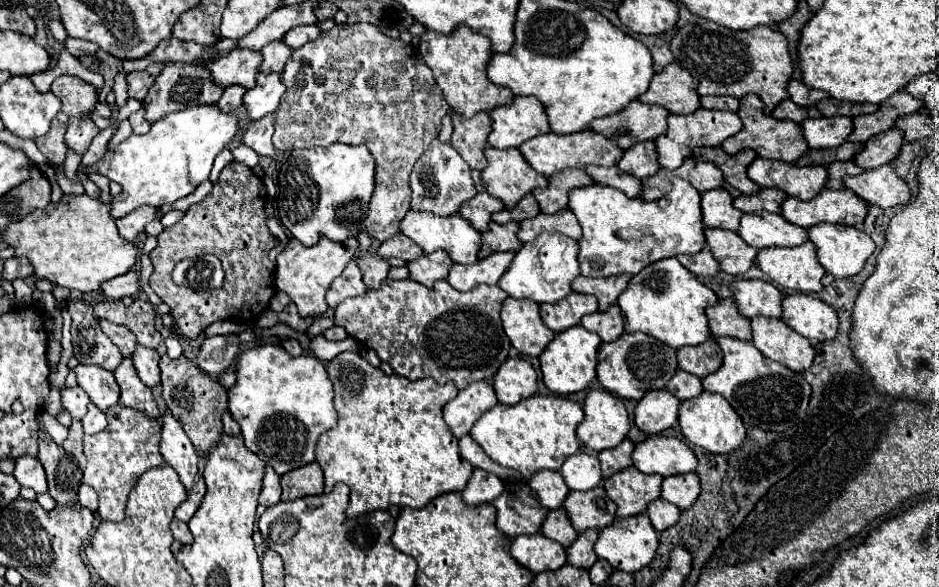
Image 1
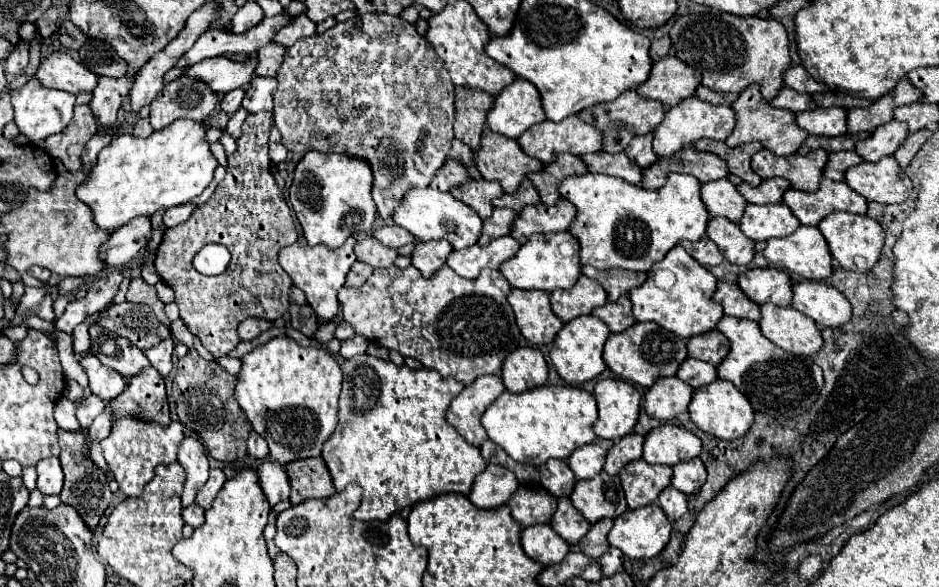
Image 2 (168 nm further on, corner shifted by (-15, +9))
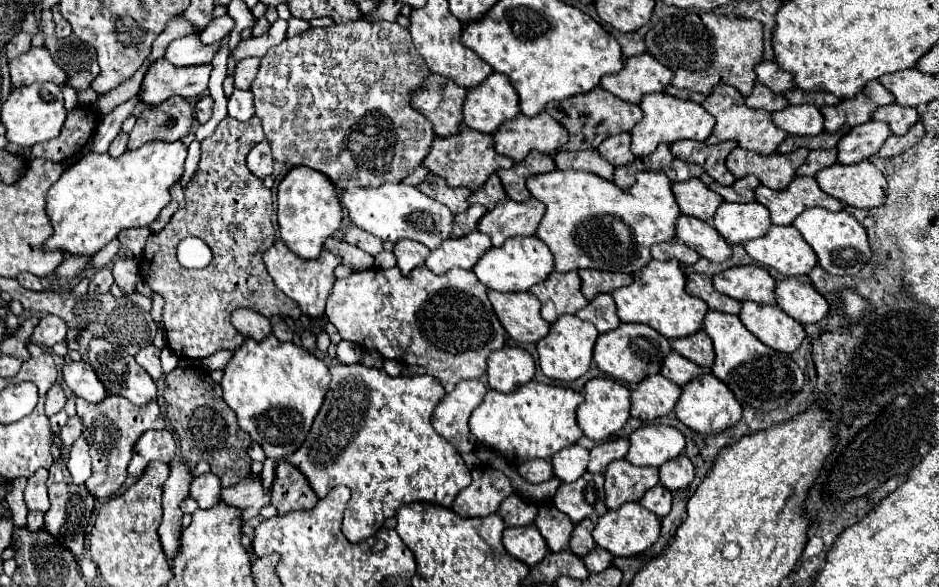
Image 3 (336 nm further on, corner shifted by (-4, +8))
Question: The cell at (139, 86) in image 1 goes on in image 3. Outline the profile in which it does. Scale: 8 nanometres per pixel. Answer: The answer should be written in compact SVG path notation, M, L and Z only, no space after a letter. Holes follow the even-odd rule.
M186 35L182 39L176 39L166 49L166 59L176 67L190 67L190 65L204 65L210 63L220 43L204 47L200 43L198 35Z

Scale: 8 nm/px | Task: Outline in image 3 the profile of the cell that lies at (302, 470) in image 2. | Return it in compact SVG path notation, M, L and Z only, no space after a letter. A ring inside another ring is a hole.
M282 459L276 467L276 481L272 487L272 505L278 509L278 515L286 515L290 511L308 511L316 503L318 497L310 489L306 477Z

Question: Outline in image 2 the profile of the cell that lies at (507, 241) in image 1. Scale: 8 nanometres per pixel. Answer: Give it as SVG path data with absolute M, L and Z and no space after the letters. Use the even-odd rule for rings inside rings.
M495 208L493 210L493 216L483 222L483 234L479 238L479 244L481 246L487 246L495 238L501 238L501 236L511 234L511 228L513 228L515 218L517 218L517 212L507 210L507 208Z

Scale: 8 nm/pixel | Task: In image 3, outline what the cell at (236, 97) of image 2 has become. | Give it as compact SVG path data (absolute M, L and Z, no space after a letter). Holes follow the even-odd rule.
M204 95L198 103L196 103L196 107L194 107L194 115L196 115L196 119L198 119L198 123L206 123L208 119L210 119L210 115L212 115L212 97L210 95Z

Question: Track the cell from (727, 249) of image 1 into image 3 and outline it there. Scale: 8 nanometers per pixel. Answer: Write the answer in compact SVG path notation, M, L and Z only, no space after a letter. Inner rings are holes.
M680 215L676 219L676 239L692 247L700 257L706 257L714 263L722 263L732 255L728 243L720 237L718 231L714 231L712 225L688 215Z

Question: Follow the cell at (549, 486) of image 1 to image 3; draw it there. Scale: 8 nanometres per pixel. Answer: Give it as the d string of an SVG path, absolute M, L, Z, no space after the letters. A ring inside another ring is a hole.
M532 459L532 461L526 461L522 465L518 465L518 473L530 481L530 483L544 483L548 479L554 477L552 473L552 465L550 461L546 459Z

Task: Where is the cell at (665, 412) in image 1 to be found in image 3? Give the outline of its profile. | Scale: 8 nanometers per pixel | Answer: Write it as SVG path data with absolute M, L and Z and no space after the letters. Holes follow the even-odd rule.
M656 373L640 381L638 387L632 391L630 415L642 421L654 421L658 417L664 417L674 409L680 393L682 389L676 383Z

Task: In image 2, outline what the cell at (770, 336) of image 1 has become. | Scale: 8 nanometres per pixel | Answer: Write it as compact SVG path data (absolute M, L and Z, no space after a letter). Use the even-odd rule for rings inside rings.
M763 304L759 326L763 336L791 354L813 356L823 348L823 338L815 322L803 318L803 314L791 306L779 308L775 304Z

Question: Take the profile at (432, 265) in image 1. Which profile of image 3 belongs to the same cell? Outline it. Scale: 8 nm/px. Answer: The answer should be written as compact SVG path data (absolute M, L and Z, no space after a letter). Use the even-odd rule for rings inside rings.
M400 239L394 243L394 257L396 257L396 265L400 267L402 275L408 275L414 267L422 265L424 259L428 257L430 249L424 247L422 243L418 241L412 241L412 239Z

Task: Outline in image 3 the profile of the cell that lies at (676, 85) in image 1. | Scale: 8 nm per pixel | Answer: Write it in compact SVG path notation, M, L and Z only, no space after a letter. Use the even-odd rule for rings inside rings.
M642 53L628 57L622 71L604 75L600 79L600 87L620 97L622 101L640 103L642 95L664 91L670 79L672 71L668 67L660 65L656 59L652 59L652 55Z

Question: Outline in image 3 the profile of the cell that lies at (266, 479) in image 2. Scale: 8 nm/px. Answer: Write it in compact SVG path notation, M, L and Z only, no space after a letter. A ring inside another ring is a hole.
M260 477L244 479L232 487L222 489L222 503L240 509L240 519L248 521L258 515L258 511L270 503L270 495L262 491Z

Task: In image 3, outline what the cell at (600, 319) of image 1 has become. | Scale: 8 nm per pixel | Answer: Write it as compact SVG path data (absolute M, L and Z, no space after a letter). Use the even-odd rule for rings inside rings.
M608 293L596 295L596 299L592 299L576 315L580 319L584 319L584 321L590 321L598 329L598 333L608 333L608 331L612 331L612 329L616 329L620 325L620 319L616 315L614 299Z

